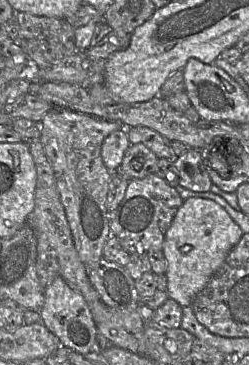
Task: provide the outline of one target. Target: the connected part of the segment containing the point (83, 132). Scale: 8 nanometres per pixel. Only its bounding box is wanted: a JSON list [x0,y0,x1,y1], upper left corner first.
[40,106,127,268]

